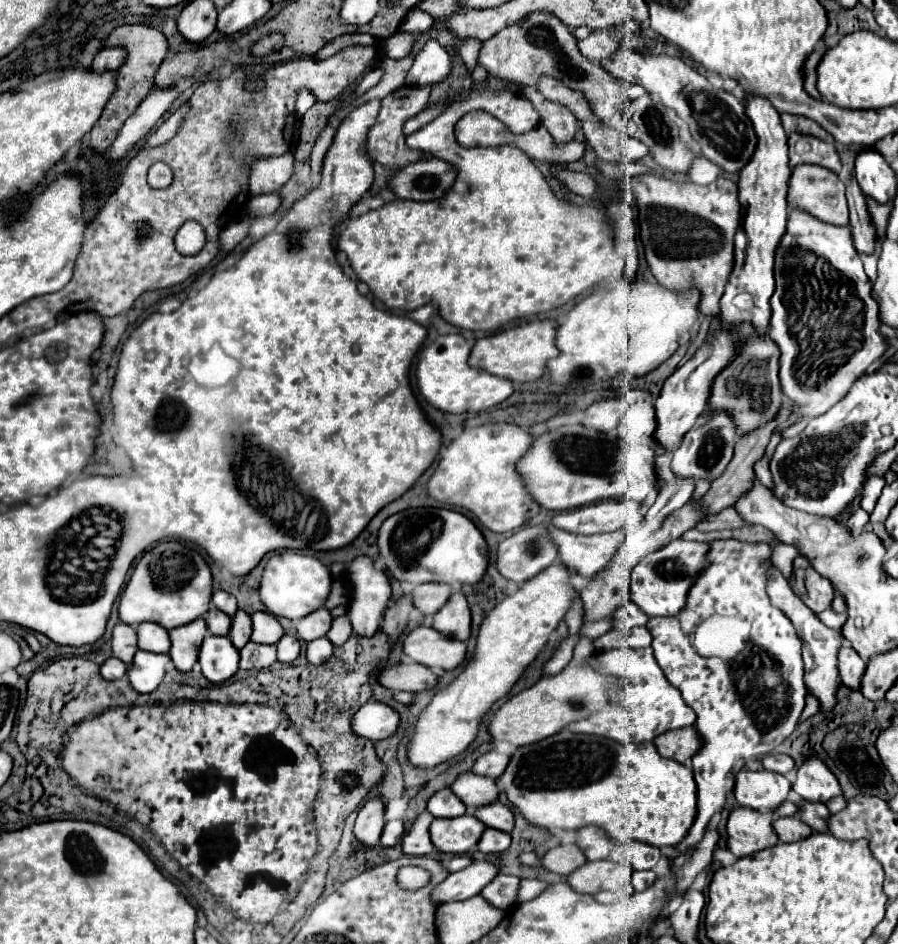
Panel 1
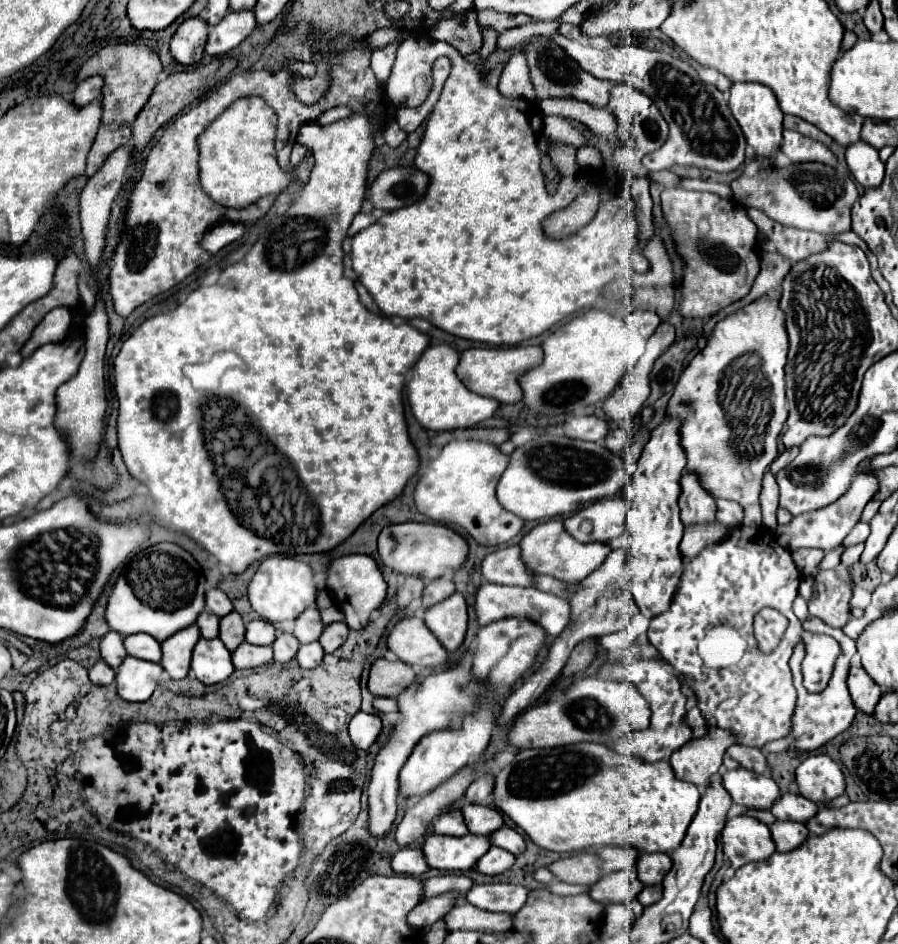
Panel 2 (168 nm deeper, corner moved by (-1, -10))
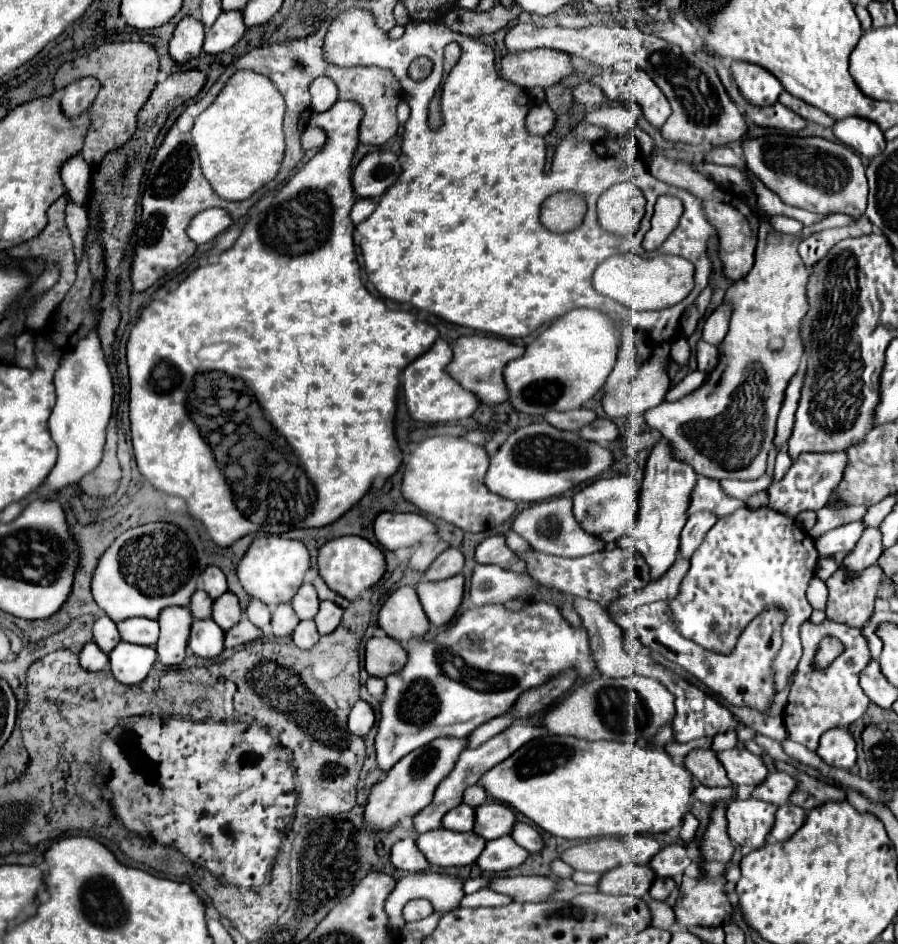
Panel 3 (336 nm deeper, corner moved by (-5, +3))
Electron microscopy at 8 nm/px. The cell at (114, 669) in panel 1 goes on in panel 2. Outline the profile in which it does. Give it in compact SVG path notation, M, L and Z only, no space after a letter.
M98 661L88 669L88 677L94 685L110 685L114 681L114 671L104 661Z

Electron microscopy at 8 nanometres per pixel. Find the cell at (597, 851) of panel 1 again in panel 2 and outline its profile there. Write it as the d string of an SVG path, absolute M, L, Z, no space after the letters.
M604 847L598 851L598 857L602 859L602 871L630 871L636 867L638 861L638 849L634 847Z

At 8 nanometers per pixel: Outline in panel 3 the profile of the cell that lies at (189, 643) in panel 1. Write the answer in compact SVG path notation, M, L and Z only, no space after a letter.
M172 606L162 610L158 618L160 640L156 644L156 652L164 666L178 666L184 662L192 622L194 618L190 614L190 608Z

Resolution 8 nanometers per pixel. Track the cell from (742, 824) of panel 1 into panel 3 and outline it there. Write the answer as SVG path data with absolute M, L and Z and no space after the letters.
M748 798L732 800L726 808L728 836L740 846L760 848L766 844L766 838L774 826L774 812L778 806Z

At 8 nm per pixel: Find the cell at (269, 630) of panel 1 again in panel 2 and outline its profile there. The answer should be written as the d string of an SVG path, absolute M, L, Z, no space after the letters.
M258 619L246 625L246 641L252 645L272 645L276 639L276 629L270 621Z

